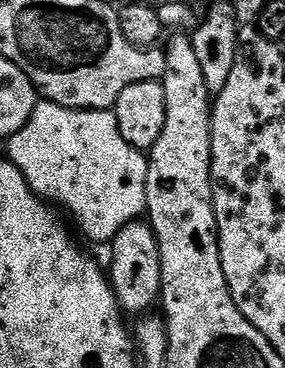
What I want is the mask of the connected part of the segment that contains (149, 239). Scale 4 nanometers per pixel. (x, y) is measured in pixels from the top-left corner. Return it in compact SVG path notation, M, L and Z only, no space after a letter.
M146 220L130 221L110 242L111 269L109 280L115 297L128 314L143 315L160 304L163 284L161 283L161 259L159 240Z

